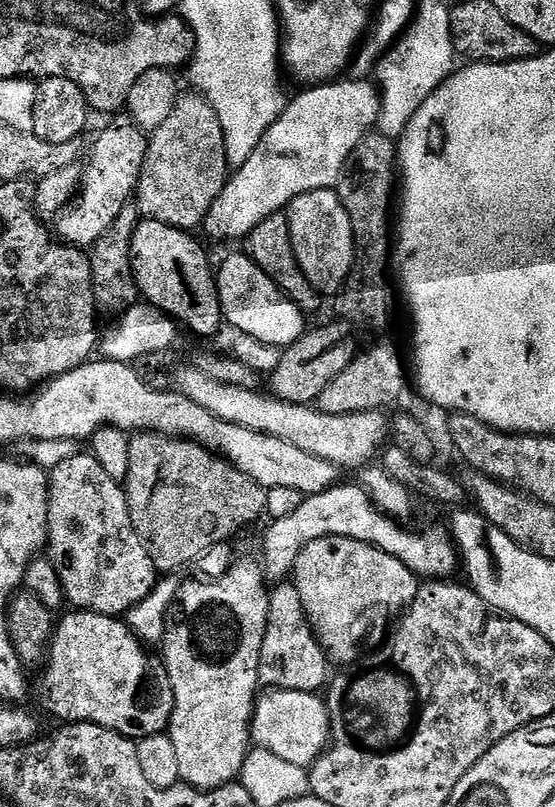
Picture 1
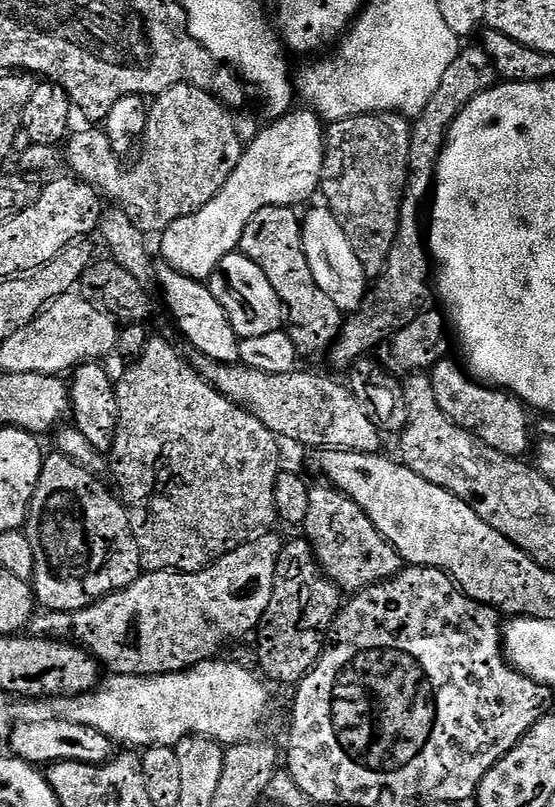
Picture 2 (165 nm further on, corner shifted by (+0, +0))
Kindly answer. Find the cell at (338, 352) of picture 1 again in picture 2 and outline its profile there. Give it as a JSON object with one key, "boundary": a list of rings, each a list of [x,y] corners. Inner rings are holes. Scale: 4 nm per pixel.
{"boundary":[[[461,47],[460,53],[450,62],[450,70],[446,70],[445,77],[442,78],[442,86],[438,86],[438,94],[430,98],[426,110],[415,117],[412,124],[412,137],[410,138],[410,162],[408,163],[408,185],[404,191],[404,201],[400,207],[400,225],[398,234],[394,238],[394,246],[390,250],[388,265],[384,267],[384,273],[375,277],[374,283],[369,287],[364,303],[356,312],[351,313],[341,323],[340,332],[336,339],[332,341],[330,357],[332,364],[336,368],[351,370],[355,364],[372,354],[379,344],[387,345],[394,336],[404,327],[409,326],[423,312],[429,311],[432,300],[432,288],[428,285],[428,275],[433,275],[434,264],[430,259],[430,249],[426,243],[426,224],[420,221],[420,215],[425,215],[426,205],[434,192],[436,183],[436,168],[440,163],[440,156],[444,153],[444,143],[448,141],[448,132],[452,128],[452,123],[458,118],[461,112],[475,96],[482,94],[487,88],[493,88],[498,83],[496,68],[492,64],[492,59],[484,53],[483,47],[468,48]]]}

